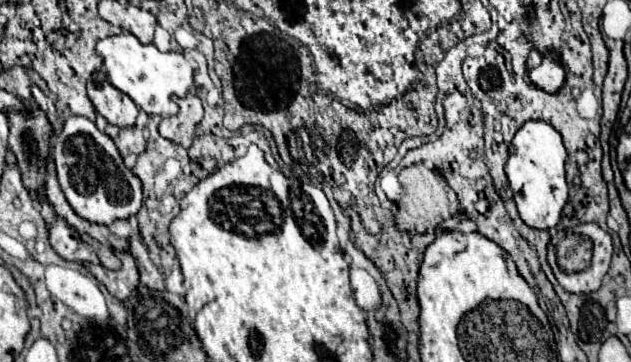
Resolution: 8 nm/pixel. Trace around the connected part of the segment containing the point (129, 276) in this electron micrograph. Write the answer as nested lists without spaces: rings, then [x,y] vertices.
[[[125,254],[125,266],[117,272],[113,270],[107,270],[103,268],[101,264],[91,264],[91,262],[85,262],[85,268],[101,282],[107,286],[107,290],[111,292],[111,296],[119,298],[119,300],[127,300],[131,296],[131,292],[137,288],[139,284],[139,276],[137,276],[137,266],[131,260],[127,260],[127,254]]]

